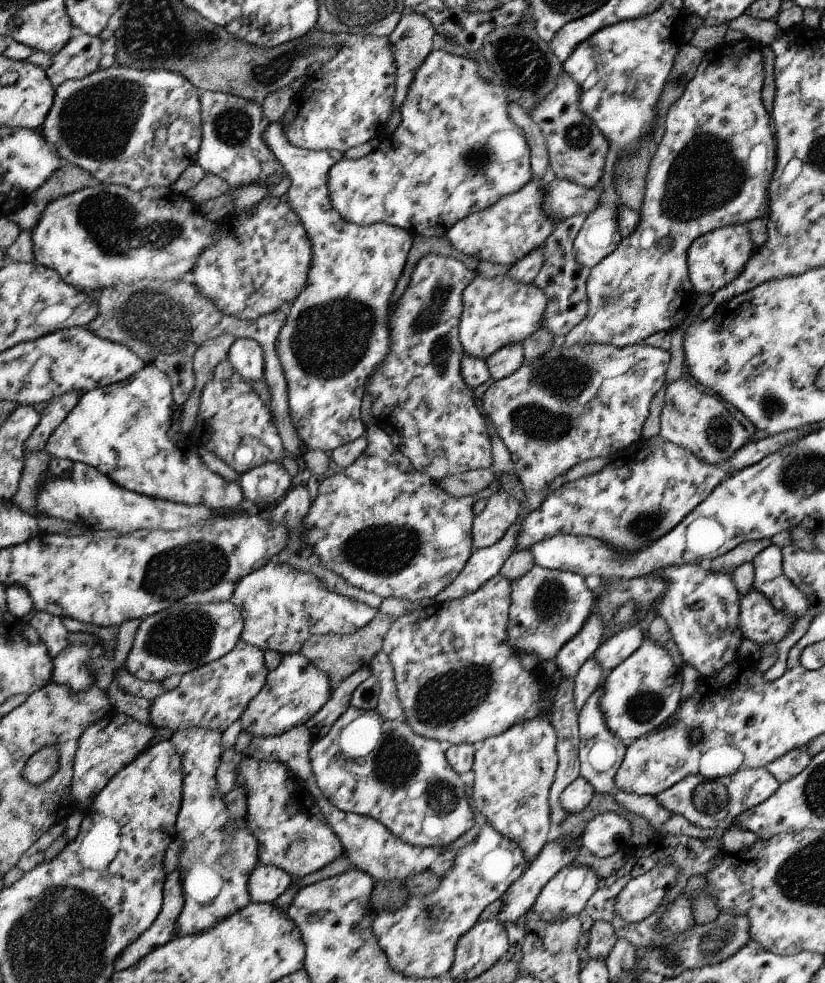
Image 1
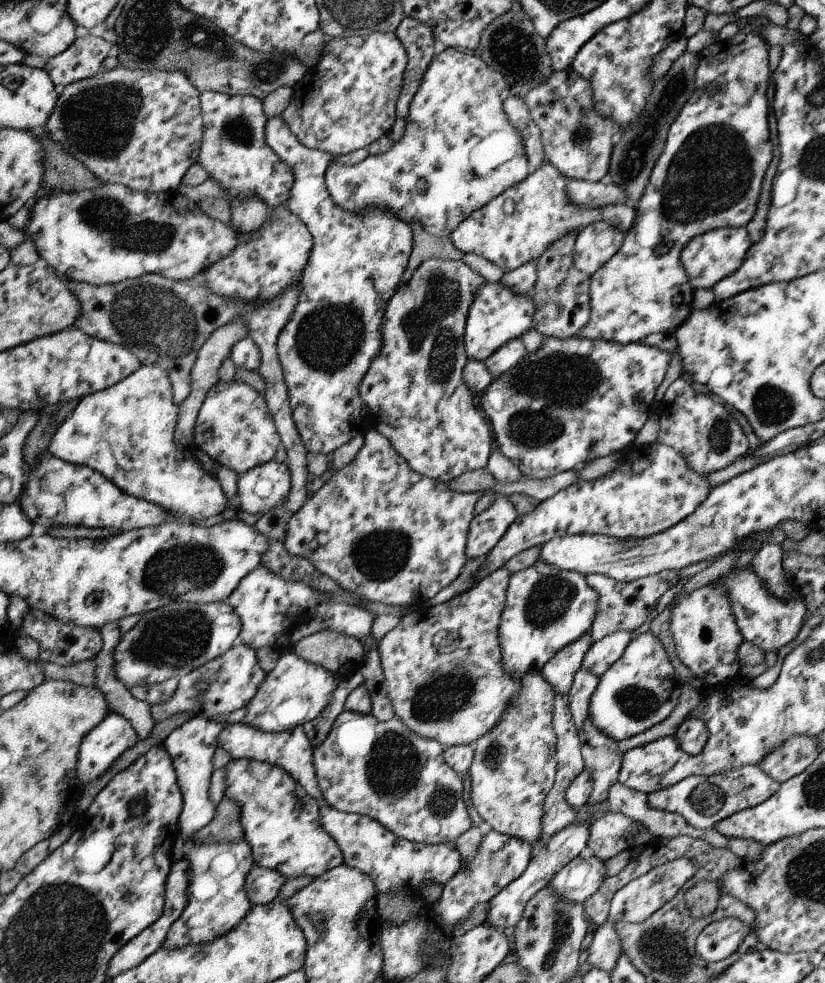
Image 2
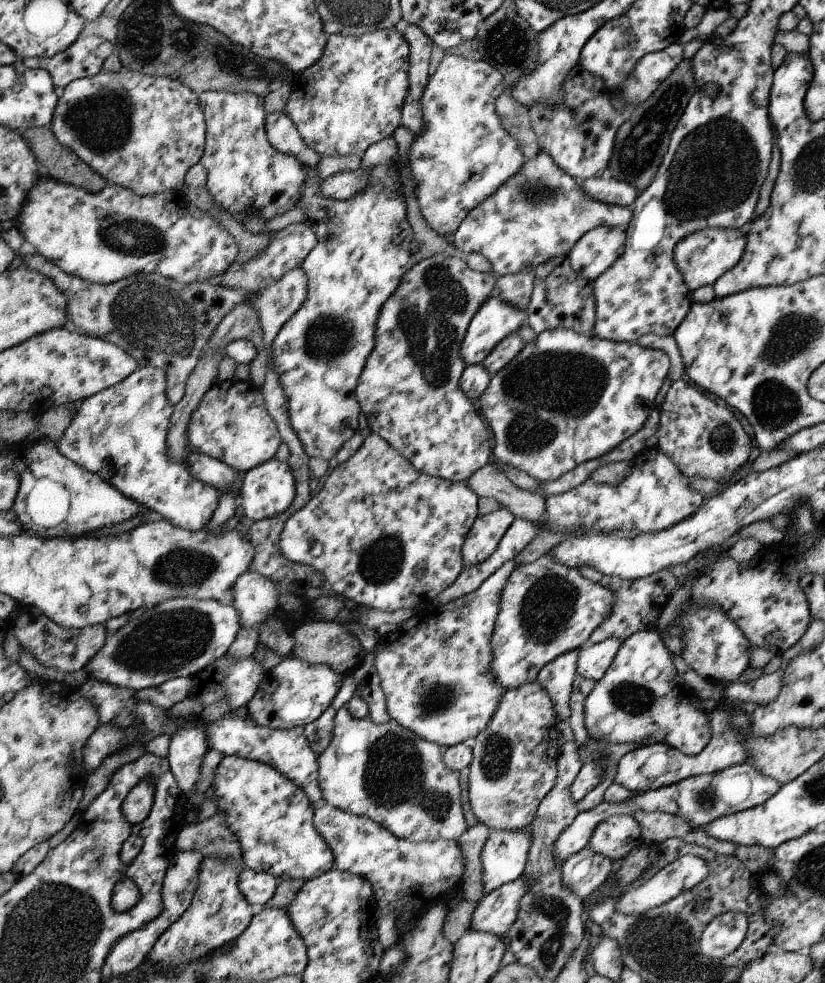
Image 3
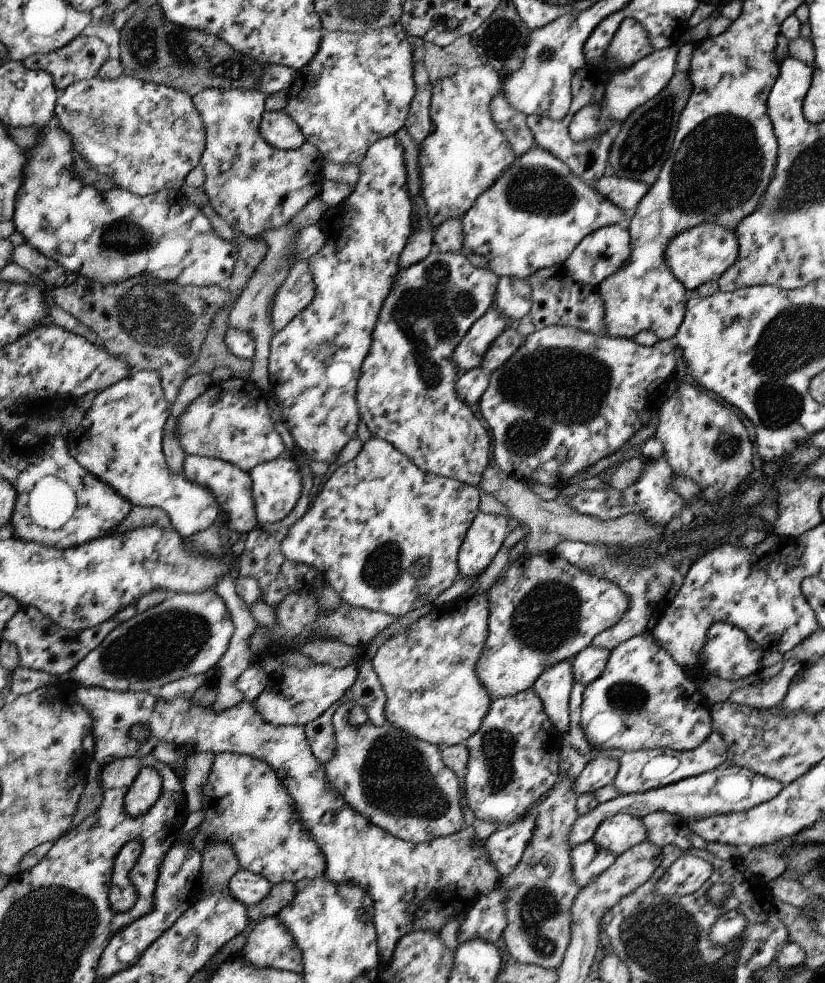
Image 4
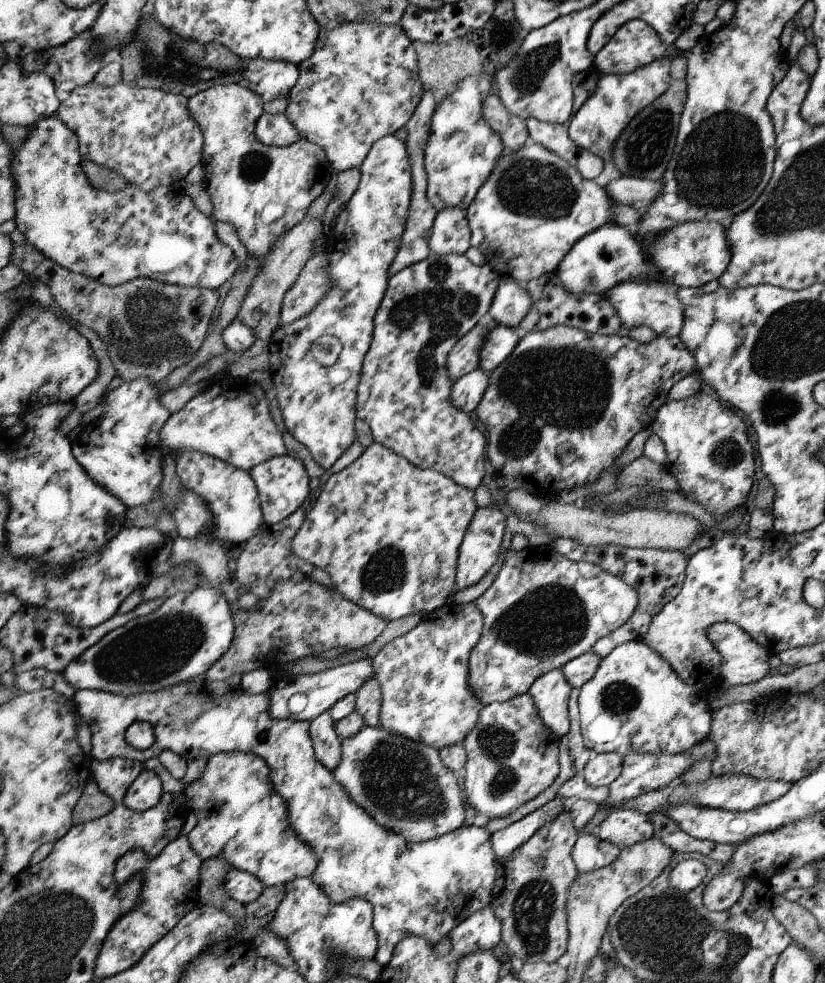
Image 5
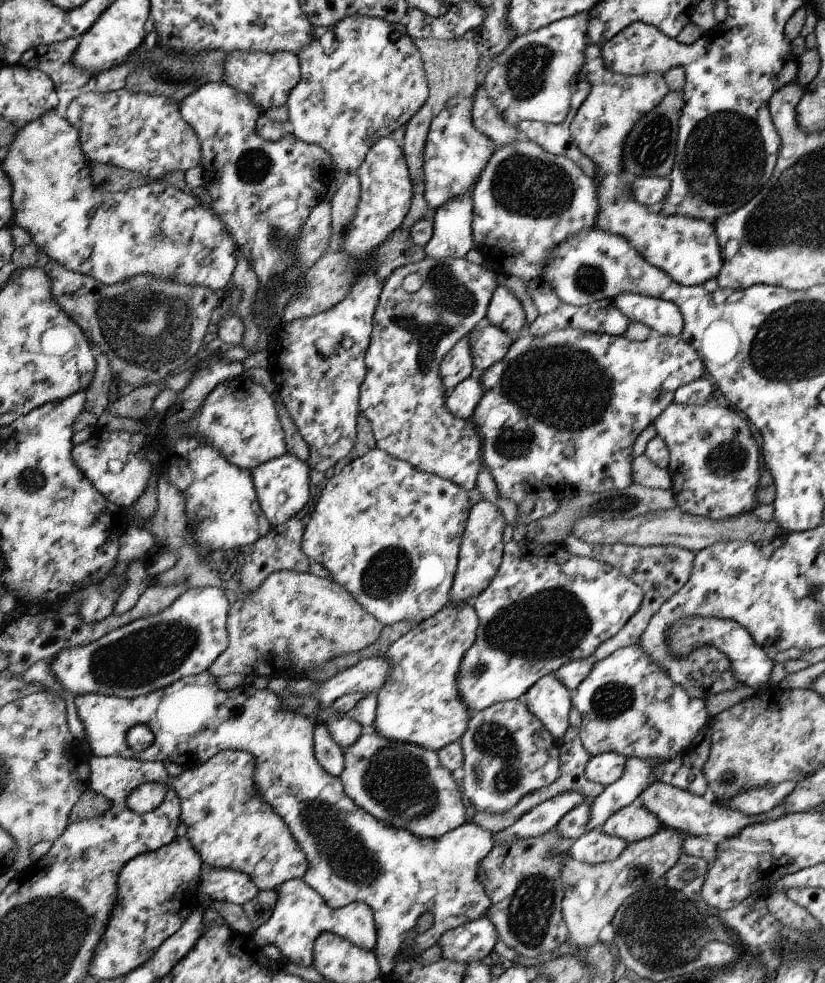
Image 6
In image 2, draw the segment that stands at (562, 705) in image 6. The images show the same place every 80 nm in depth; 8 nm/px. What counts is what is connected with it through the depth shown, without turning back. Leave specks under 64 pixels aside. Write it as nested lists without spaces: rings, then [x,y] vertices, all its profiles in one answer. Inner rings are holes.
[[[588,632],[564,647],[542,668],[541,675],[555,689],[556,695],[568,698],[576,671],[581,668],[584,655],[590,650],[592,643],[591,634]]]

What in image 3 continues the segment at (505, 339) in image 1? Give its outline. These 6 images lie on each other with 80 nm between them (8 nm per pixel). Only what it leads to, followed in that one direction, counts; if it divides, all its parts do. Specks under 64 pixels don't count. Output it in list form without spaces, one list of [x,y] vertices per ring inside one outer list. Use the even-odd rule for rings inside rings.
[[[495,291],[467,328],[461,348],[466,366],[482,364],[502,340],[517,332],[527,315],[524,309],[508,304]]]

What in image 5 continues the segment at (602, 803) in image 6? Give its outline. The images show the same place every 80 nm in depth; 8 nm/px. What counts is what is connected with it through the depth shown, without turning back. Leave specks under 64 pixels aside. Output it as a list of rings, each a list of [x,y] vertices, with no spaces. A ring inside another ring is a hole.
[[[709,738],[702,743],[692,747],[689,751],[682,754],[671,755],[670,753],[632,753],[623,757],[623,772],[614,783],[609,784],[607,799],[600,804],[600,808],[613,807],[618,809],[621,804],[629,800],[642,796],[652,791],[658,791],[674,782],[678,781],[688,767],[696,761],[710,761],[715,759],[715,744]]]

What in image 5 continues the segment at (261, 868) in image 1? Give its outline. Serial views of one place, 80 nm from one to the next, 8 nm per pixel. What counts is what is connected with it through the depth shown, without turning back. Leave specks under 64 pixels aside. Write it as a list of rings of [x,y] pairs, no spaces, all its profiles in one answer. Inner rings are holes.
[[[232,868],[224,877],[222,889],[235,901],[245,905],[254,902],[262,894],[265,886],[252,873]]]

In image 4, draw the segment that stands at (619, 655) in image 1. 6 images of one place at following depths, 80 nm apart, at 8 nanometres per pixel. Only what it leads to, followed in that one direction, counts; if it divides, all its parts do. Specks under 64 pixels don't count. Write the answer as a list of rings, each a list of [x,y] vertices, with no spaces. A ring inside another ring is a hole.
[[[594,644],[582,649],[571,660],[575,682],[583,685],[594,682],[605,669],[609,656],[609,650],[598,648]]]

